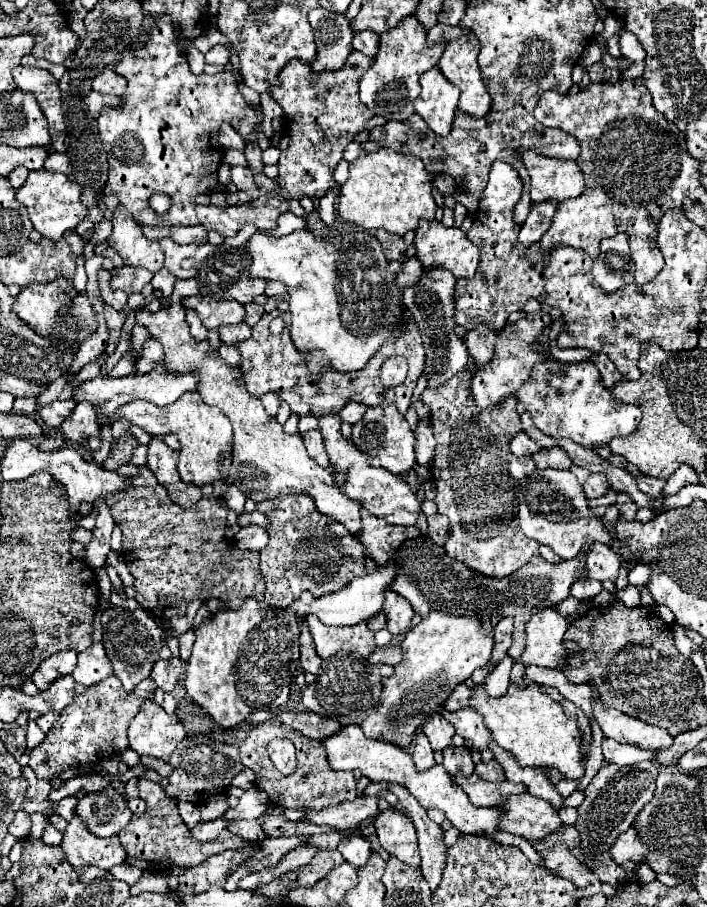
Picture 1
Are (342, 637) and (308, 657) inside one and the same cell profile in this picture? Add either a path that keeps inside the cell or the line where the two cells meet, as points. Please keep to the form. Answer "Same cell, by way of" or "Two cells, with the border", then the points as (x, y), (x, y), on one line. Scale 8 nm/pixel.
Two cells, with the border (305, 625), (310, 629), (318, 656), (321, 659), (323, 659)

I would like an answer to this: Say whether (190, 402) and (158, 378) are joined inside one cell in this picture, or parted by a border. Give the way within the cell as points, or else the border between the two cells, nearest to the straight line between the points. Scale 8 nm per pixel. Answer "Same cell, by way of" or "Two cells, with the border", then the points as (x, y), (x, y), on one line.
Two cells, with the border (100, 415), (113, 417), (122, 406), (136, 400), (145, 400), (146, 402), (153, 402), (156, 406), (164, 407), (176, 402), (182, 394), (196, 391)

